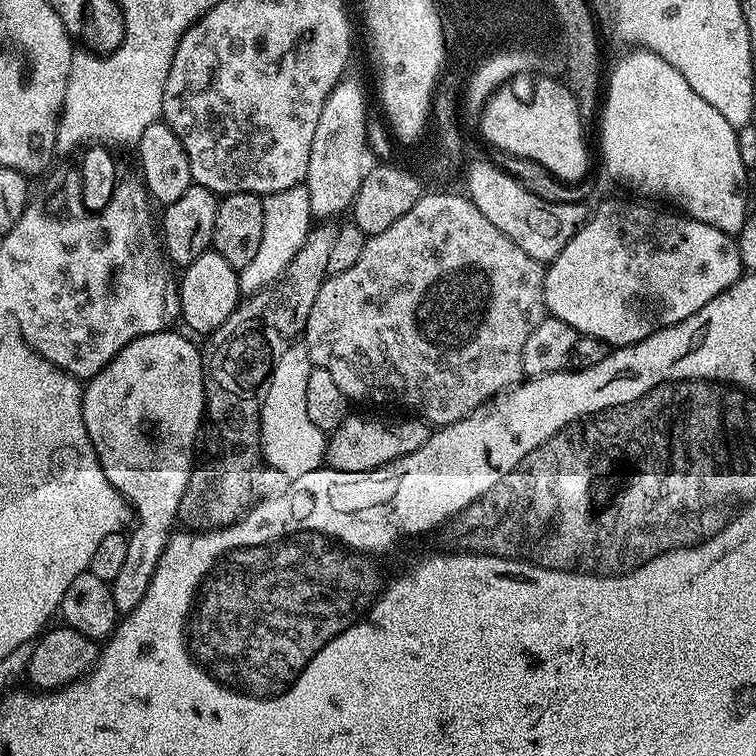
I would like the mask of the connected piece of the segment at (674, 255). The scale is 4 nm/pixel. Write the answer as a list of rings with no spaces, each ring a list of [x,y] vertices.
[[[628,199],[604,200],[596,212],[594,208],[544,274],[545,309],[566,326],[574,326],[579,335],[593,336],[616,348],[642,342],[642,338],[690,318],[742,275],[738,246],[731,235],[689,215],[659,212],[647,208],[647,203]]]

